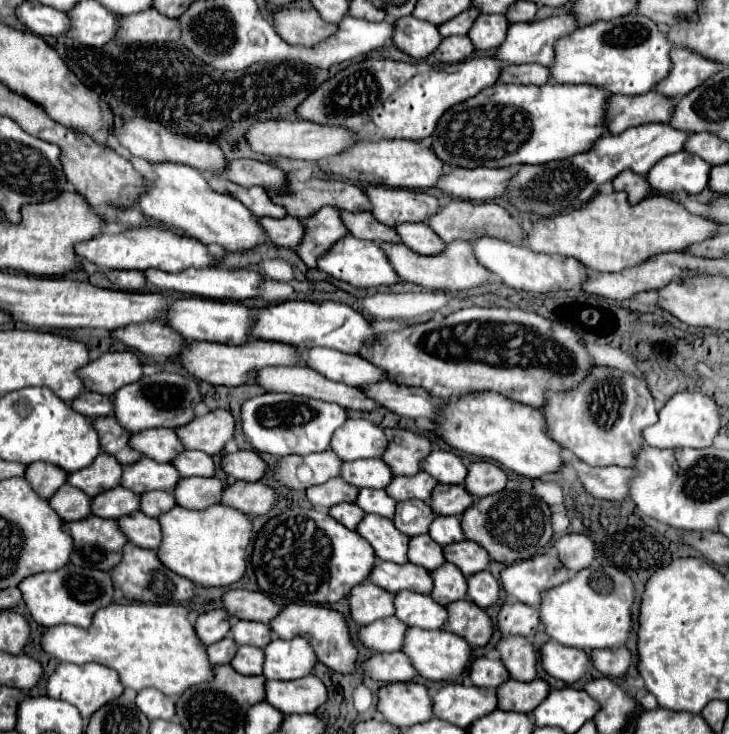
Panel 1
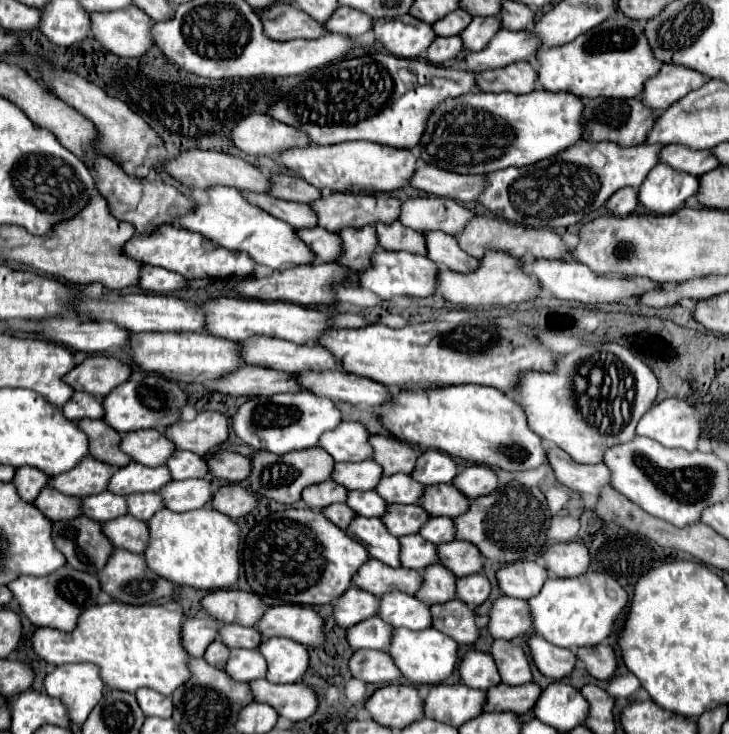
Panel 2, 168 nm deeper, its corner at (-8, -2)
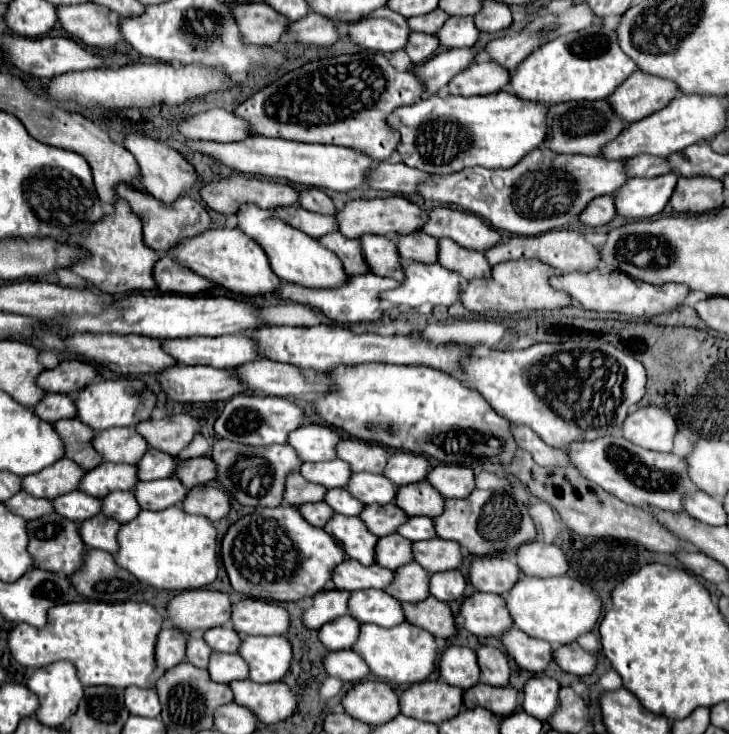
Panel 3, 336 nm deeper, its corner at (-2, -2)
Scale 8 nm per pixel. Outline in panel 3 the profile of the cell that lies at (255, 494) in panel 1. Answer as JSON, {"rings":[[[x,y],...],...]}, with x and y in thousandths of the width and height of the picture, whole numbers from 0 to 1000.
{"rings":[[[263,663],[250,683],[250,693],[263,702],[277,702],[288,710],[302,710],[316,696],[316,680],[307,674],[307,669],[302,669],[302,663]]]}

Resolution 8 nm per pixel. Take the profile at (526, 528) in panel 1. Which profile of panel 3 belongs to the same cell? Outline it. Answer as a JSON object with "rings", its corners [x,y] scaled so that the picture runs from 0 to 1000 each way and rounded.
{"rings":[[[650,666],[636,680],[612,680],[606,702],[595,704],[595,721],[604,734],[626,737],[656,759],[683,751],[705,751],[705,745],[735,734],[735,718],[724,702],[724,685],[697,669]]]}

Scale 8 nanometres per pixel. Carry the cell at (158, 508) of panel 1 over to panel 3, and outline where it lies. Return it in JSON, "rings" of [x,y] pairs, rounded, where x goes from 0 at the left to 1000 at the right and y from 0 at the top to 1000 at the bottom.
{"rings":[[[156,669],[140,680],[140,702],[159,707],[162,713],[181,710],[187,699],[192,699],[192,688],[187,685],[181,669]]]}

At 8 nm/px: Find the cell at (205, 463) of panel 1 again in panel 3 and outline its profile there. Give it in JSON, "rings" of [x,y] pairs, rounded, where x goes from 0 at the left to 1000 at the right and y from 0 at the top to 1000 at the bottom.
{"rings":[[[209,609],[200,612],[195,625],[187,631],[187,644],[192,655],[209,655],[209,653],[225,653],[236,650],[236,631],[241,631],[241,623],[225,620]]]}

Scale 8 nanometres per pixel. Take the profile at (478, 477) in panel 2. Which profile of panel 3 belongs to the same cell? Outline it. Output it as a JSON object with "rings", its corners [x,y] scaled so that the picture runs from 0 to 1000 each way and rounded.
{"rings":[[[598,634],[584,647],[606,677],[639,677],[650,669],[650,642],[636,634]]]}

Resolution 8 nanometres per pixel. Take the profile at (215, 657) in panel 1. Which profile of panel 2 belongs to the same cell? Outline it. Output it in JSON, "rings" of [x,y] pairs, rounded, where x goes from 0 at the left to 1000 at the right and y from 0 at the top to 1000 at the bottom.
{"rings":[[[296,871],[294,876],[288,876],[288,881],[285,881],[283,890],[280,890],[280,898],[283,898],[288,906],[299,909],[299,911],[307,911],[307,909],[310,909],[313,895],[316,895],[316,881],[310,881],[302,871]]]}

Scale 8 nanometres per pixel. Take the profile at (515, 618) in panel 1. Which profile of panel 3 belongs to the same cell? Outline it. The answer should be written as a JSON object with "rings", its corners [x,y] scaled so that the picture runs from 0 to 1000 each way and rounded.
{"rings":[[[650,808],[631,824],[636,857],[653,868],[686,868],[700,851],[702,841],[691,830],[691,816],[675,808]]]}

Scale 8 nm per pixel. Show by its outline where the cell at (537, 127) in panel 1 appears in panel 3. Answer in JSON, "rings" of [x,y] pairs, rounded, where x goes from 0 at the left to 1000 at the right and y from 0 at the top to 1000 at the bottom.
{"rings":[[[697,124],[656,132],[590,129],[568,143],[546,146],[529,168],[549,181],[543,206],[551,222],[582,236],[626,236],[636,228],[702,228],[724,206],[735,203],[749,184],[749,143],[719,140]]]}

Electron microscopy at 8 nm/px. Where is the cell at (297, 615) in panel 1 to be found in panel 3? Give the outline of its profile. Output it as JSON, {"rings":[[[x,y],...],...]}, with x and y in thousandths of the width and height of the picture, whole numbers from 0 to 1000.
{"rings":[[[335,816],[318,822],[318,854],[329,868],[337,865],[390,865],[398,851],[395,832],[359,816]]]}

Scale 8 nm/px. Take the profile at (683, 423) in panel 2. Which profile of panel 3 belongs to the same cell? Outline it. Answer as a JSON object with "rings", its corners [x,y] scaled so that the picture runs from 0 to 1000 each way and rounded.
{"rings":[[[883,554],[864,563],[853,579],[853,595],[892,614],[922,614],[922,598],[930,582],[911,554]]]}

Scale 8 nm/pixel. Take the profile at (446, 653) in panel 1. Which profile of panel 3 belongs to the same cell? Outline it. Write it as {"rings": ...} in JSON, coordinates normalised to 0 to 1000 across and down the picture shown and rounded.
{"rings":[[[557,846],[535,857],[527,857],[521,851],[505,851],[505,849],[494,851],[494,865],[483,879],[483,887],[488,887],[502,901],[510,920],[543,933],[565,933],[565,931],[584,928],[598,909],[595,868],[587,860],[568,854]]]}

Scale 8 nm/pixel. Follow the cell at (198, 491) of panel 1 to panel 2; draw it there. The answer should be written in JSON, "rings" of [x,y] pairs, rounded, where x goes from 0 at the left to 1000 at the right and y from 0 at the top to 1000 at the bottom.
{"rings":[[[285,653],[233,655],[233,661],[222,663],[219,674],[228,677],[228,691],[241,699],[288,691],[294,680],[294,669]]]}

